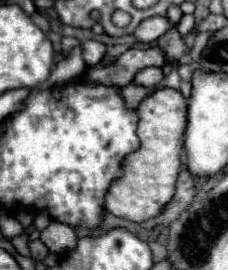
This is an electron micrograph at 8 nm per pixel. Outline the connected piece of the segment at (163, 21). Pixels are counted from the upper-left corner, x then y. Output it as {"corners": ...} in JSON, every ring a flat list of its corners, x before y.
{"corners":[[154,16,154,18,148,18,148,20,144,20,144,22,138,24,138,28,134,30,134,38,138,42,142,42,142,44,150,44,150,42,156,42,170,28,172,28,172,24,168,22,168,18]]}

